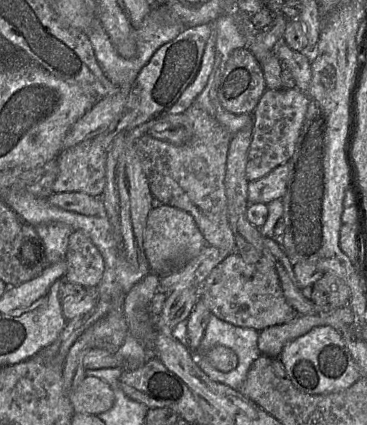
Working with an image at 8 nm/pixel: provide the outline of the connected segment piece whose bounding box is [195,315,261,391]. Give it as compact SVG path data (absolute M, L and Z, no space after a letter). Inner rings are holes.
M211 315L196 350L197 365L210 380L239 391L252 363L261 354L257 346L258 336L259 333L255 329L234 326ZM214 346L225 346L236 353L238 357L236 369L222 373L210 364L205 352Z

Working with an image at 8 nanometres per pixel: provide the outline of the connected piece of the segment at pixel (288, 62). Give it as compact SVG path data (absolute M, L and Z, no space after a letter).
M283 38L277 41L272 51L280 62L290 69L295 79L295 88L306 94L312 77L311 62L308 56L289 48Z

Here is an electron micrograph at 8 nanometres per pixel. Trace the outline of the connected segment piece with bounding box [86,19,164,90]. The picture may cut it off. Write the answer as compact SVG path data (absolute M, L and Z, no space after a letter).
M95 19L86 31L86 35L93 47L97 62L99 63L106 78L116 87L130 89L136 77L147 65L154 54L164 45L159 37L154 36L150 43L143 43L138 55L131 59L125 59L118 55L106 30L99 21Z

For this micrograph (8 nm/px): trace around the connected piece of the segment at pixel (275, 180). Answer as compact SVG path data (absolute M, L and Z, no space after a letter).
M288 161L276 167L263 178L249 181L248 204L268 204L276 199L282 199L286 191L289 171L290 163Z

